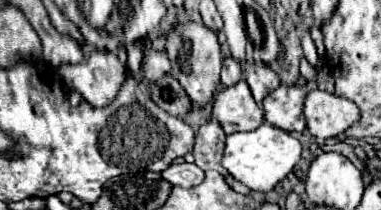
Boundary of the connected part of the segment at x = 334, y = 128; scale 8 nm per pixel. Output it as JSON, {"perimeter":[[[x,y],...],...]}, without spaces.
{"perimeter":[[[312,90],[304,100],[304,116],[310,134],[326,140],[350,128],[358,120],[360,112],[358,106],[346,98],[322,90]]]}

